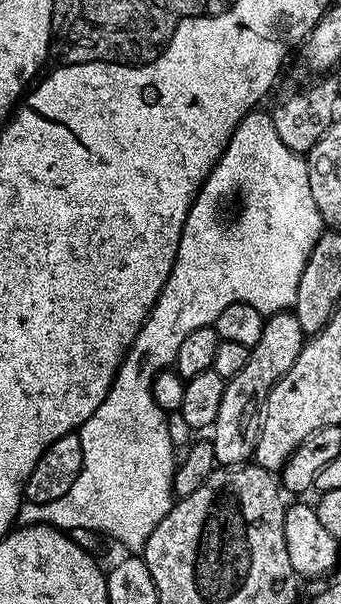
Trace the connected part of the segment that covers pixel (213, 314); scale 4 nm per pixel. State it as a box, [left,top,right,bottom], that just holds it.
[16,109,323,553]

